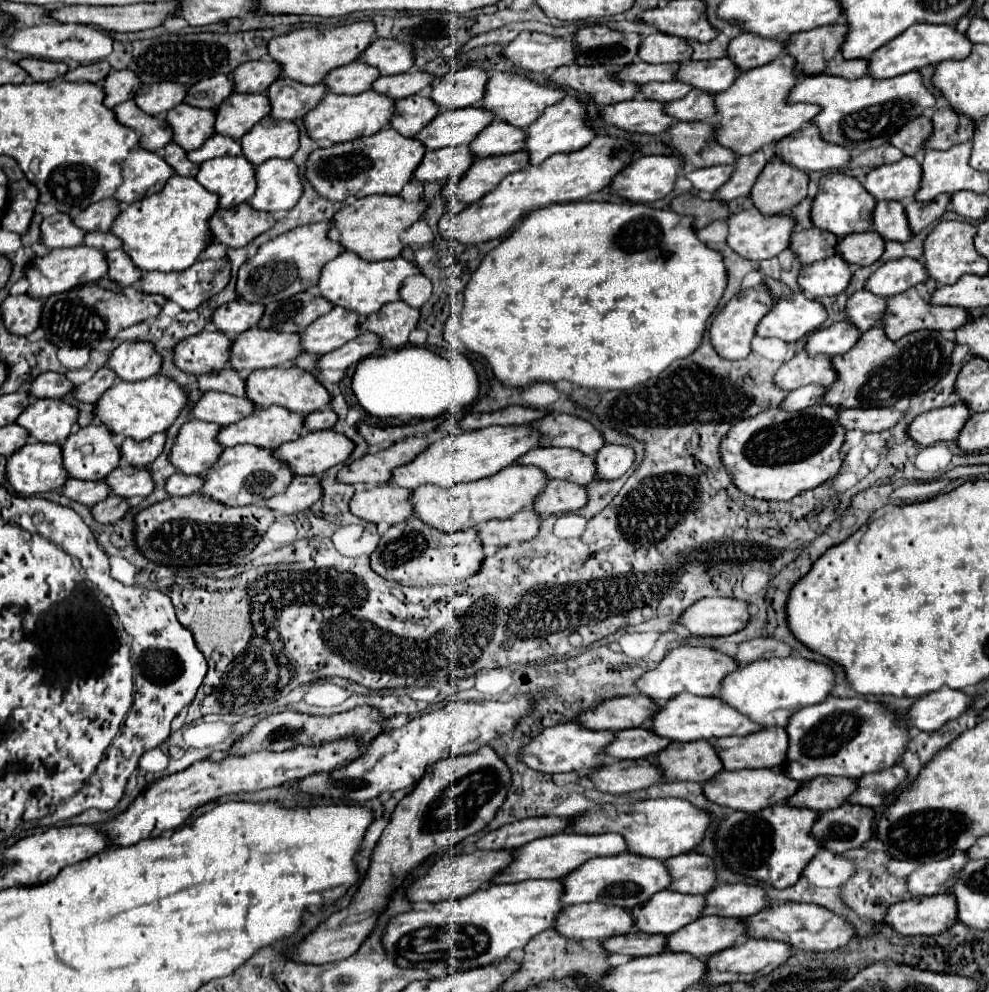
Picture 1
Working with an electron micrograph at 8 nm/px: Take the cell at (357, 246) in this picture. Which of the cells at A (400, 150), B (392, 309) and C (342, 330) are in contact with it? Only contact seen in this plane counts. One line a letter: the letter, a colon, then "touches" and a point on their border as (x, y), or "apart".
A: touches (371, 195)
B: apart
C: apart

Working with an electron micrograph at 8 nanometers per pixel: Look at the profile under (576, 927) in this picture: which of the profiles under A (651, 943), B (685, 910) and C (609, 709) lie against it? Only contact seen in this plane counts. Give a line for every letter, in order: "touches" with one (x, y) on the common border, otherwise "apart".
A: touches (618, 935)
B: touches (634, 919)
C: apart

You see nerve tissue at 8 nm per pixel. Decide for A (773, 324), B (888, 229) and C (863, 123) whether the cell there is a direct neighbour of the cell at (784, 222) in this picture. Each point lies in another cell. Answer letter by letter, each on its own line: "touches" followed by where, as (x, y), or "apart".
A: apart
B: apart
C: apart

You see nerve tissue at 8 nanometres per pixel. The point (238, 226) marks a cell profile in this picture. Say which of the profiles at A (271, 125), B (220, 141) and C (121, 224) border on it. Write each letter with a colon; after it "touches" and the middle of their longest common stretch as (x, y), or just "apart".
A: apart
B: apart
C: touches (209, 225)

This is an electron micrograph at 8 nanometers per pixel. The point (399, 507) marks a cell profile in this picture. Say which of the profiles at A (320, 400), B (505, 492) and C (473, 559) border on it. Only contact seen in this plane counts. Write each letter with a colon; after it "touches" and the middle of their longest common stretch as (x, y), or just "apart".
A: apart
B: touches (410, 502)
C: touches (402, 521)

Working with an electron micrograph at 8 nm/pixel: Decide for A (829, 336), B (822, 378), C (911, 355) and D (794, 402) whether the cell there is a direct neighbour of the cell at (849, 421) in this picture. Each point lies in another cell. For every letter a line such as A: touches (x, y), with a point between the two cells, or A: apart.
A: apart
B: apart
C: touches (865, 408)
D: apart

